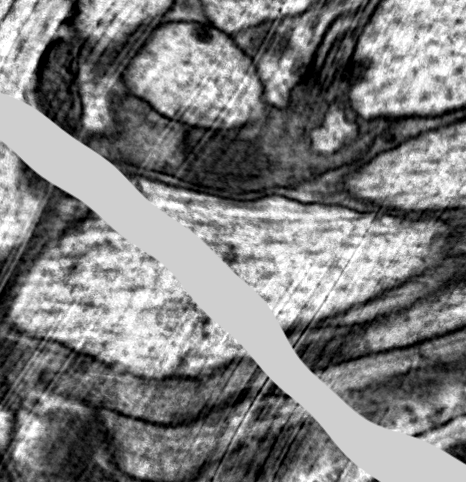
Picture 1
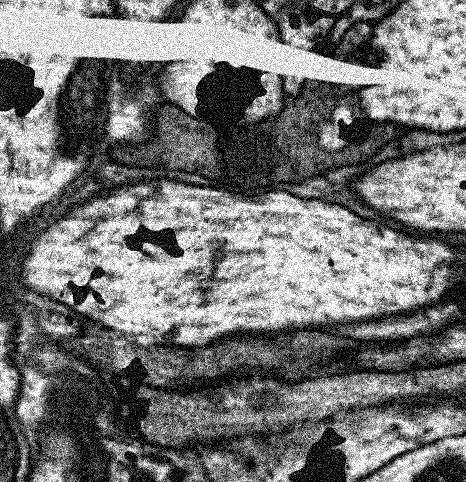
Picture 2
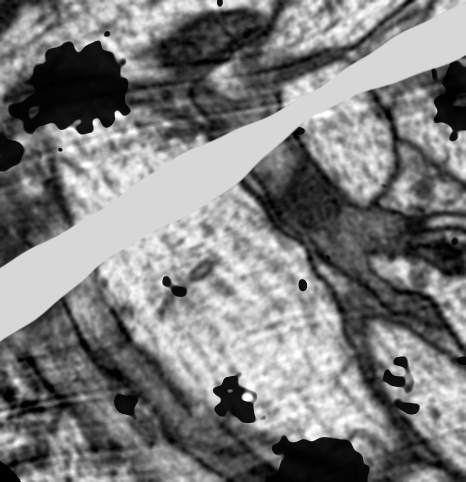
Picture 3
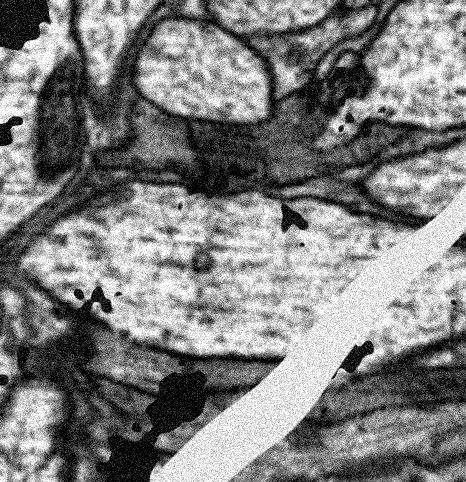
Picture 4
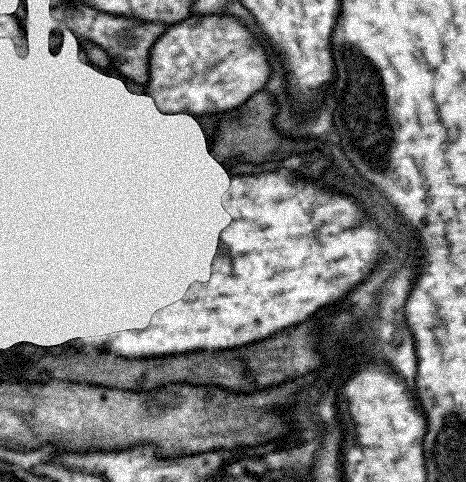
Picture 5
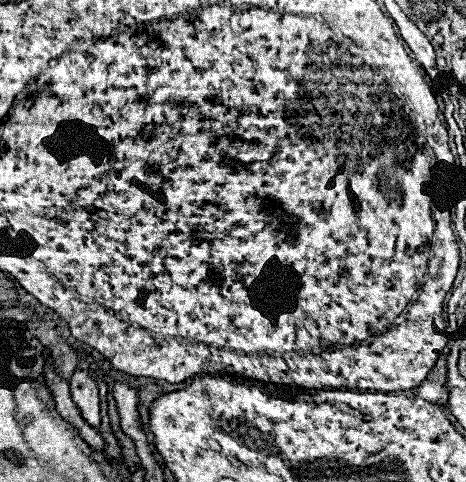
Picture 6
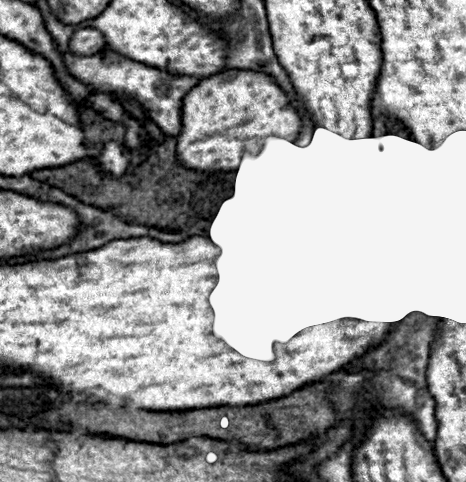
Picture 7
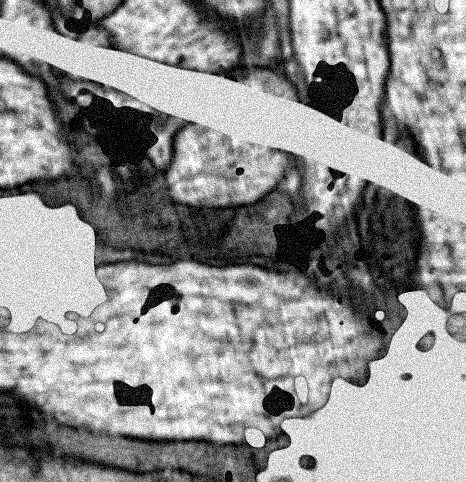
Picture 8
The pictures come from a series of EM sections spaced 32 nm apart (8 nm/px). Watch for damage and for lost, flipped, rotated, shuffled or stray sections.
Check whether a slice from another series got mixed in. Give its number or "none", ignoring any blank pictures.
6

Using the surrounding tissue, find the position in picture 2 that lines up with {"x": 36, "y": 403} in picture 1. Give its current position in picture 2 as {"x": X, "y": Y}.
{"x": 40, "y": 364}

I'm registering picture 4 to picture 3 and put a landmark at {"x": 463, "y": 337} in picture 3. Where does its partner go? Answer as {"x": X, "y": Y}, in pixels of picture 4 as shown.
{"x": 423, "y": 122}

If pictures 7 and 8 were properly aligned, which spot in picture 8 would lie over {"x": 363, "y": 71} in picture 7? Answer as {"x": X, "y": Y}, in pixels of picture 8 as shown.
{"x": 371, "y": 72}

